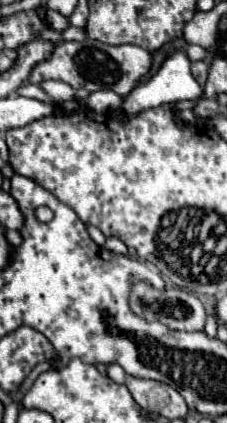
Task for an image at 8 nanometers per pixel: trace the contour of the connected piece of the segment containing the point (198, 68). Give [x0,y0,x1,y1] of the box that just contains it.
[191,61,209,85]

